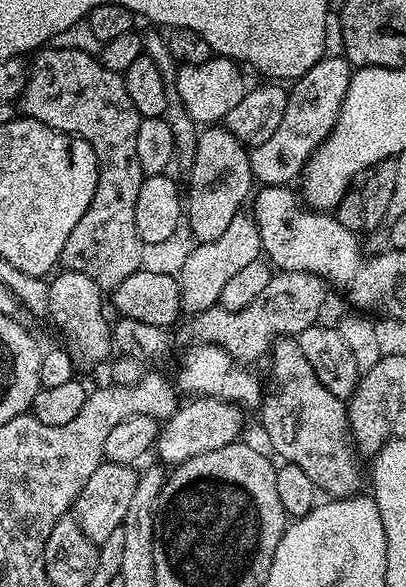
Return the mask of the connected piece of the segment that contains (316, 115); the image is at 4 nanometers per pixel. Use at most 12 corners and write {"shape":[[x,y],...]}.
{"shape":[[325,55],[250,150],[256,182],[286,185],[333,131],[353,66]]}

